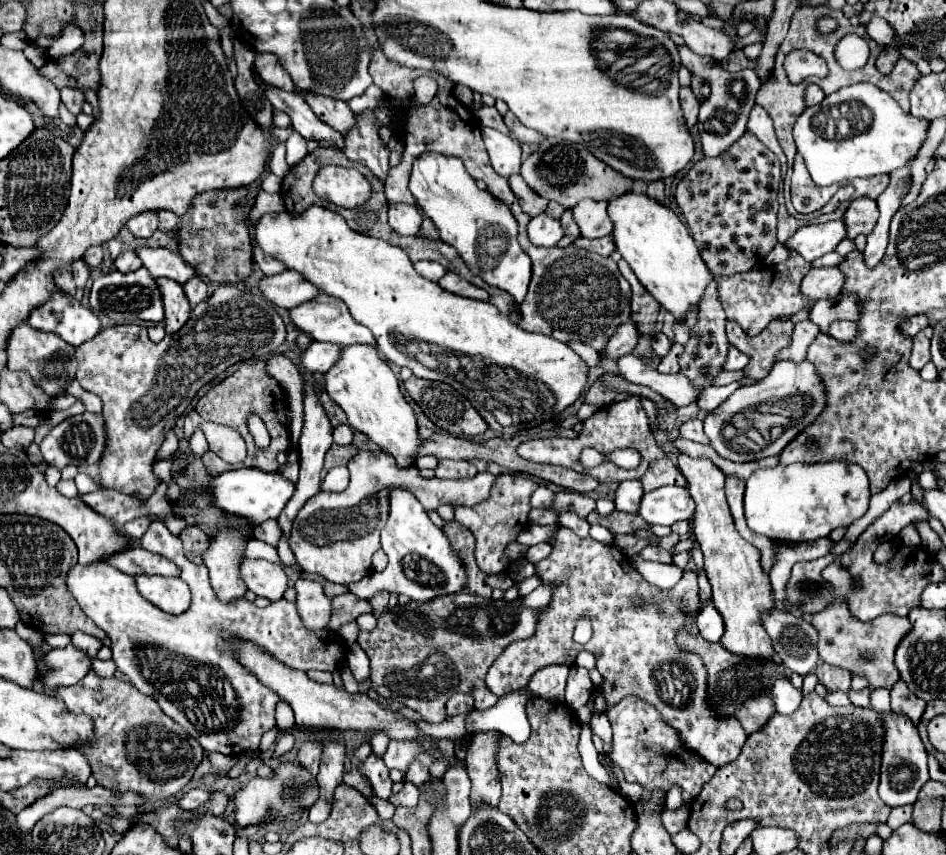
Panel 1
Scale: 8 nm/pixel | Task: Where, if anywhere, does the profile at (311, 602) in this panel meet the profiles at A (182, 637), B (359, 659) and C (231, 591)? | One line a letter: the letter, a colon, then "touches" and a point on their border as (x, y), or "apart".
A: touches (303, 621)
B: apart
C: apart

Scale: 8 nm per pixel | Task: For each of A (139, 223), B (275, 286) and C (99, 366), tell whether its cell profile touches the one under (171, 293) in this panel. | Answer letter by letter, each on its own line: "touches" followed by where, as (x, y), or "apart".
A: apart
B: apart
C: touches (184, 324)

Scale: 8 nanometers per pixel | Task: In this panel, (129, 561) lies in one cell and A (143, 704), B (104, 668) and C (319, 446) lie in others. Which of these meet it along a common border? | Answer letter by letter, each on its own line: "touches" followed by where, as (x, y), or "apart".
A: apart
B: apart
C: apart

